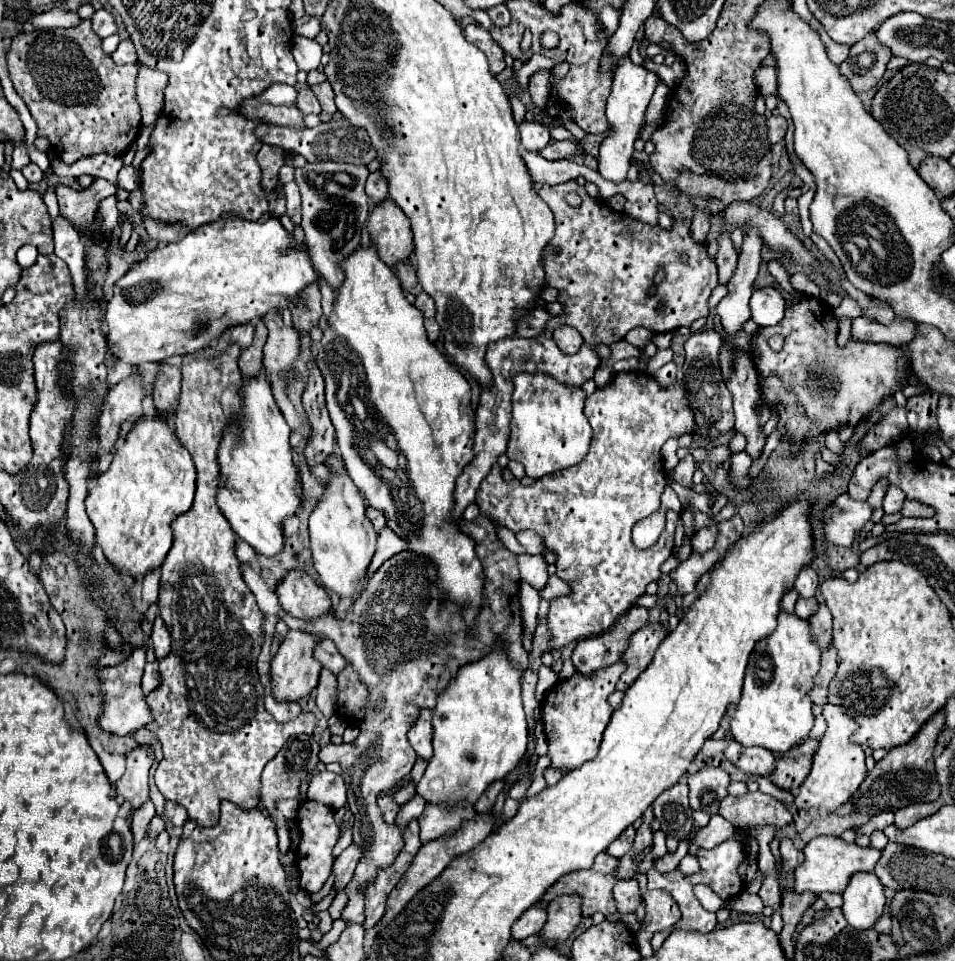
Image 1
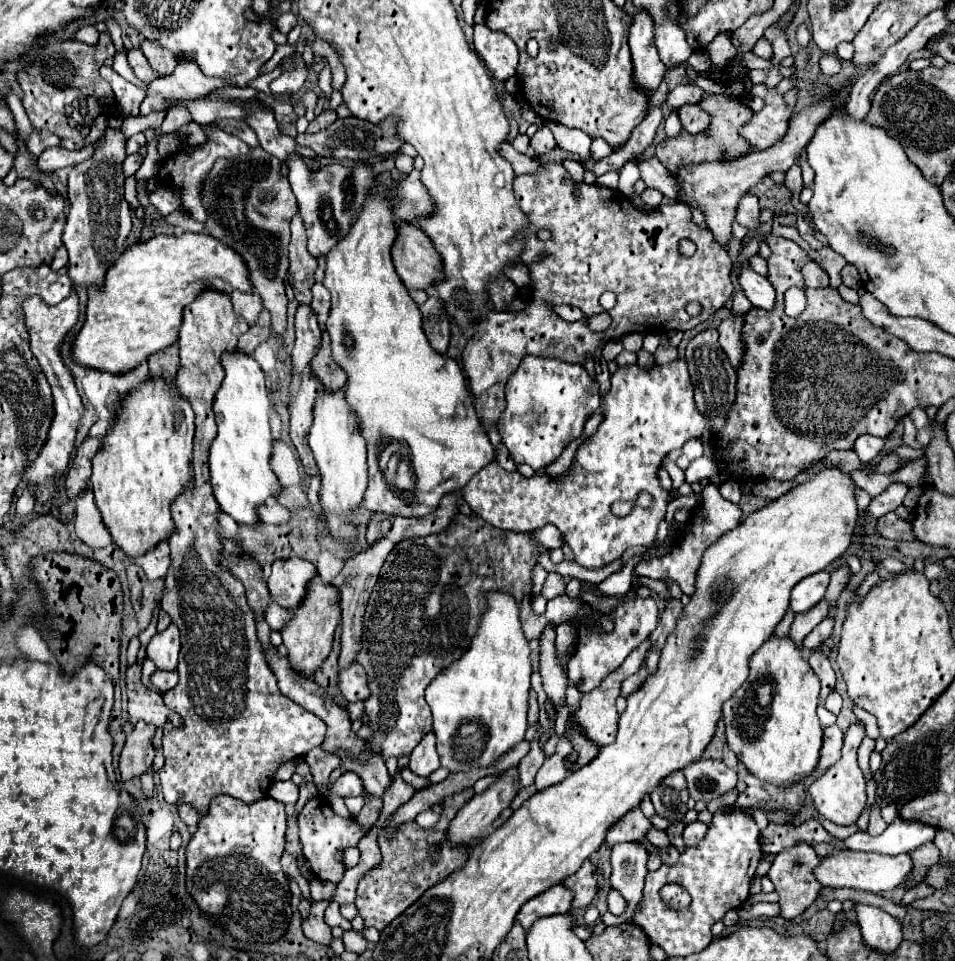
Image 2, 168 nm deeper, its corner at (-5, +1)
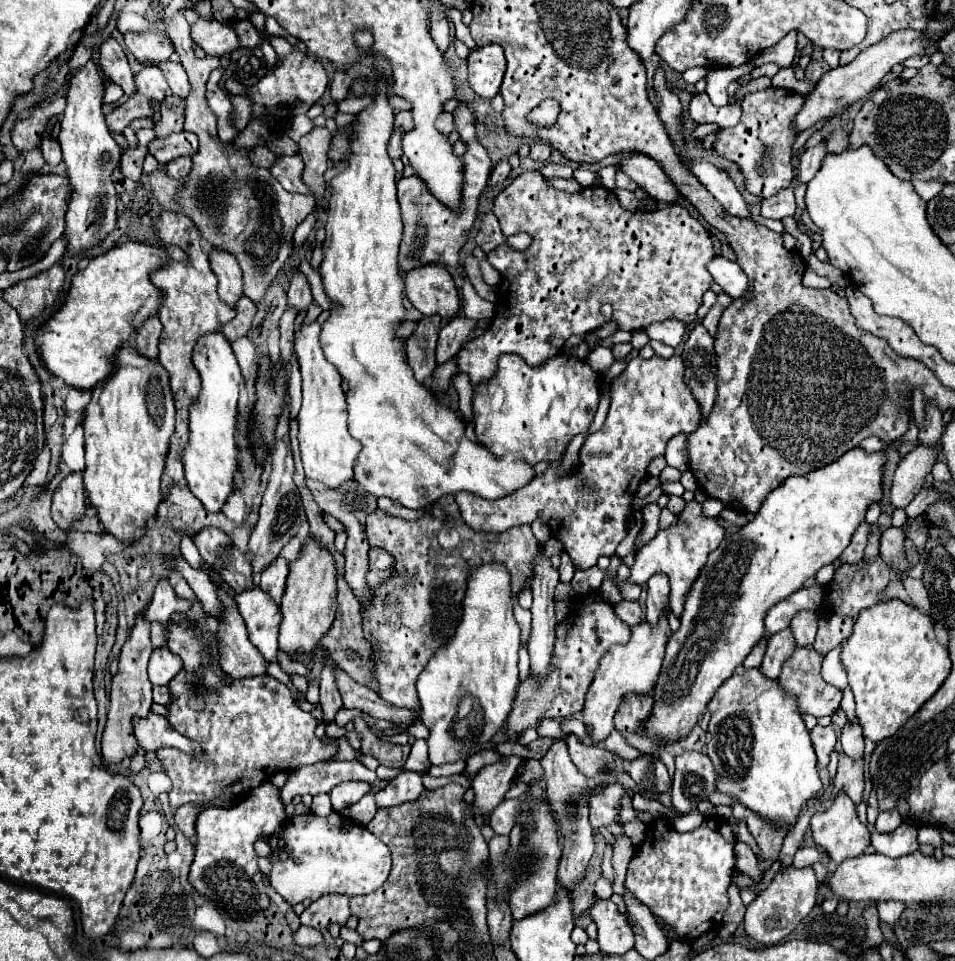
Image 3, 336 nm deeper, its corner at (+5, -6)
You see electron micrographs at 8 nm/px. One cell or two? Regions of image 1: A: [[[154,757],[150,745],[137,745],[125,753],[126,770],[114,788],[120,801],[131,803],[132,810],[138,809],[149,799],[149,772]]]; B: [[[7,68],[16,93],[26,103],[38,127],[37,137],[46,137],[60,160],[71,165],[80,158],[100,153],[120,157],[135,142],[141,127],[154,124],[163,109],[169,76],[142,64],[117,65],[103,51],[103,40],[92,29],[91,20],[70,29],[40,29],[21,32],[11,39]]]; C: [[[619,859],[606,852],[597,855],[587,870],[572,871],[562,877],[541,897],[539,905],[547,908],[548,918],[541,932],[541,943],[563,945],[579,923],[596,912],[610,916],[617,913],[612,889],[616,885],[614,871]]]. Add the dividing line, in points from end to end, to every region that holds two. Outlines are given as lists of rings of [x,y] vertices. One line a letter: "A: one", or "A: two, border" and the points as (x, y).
A: one
B: two, border (137, 64), (135, 96), (139, 105), (141, 126)
C: two, border (547, 907), (559, 894), (576, 893), (582, 901), (581, 915), (584, 918)

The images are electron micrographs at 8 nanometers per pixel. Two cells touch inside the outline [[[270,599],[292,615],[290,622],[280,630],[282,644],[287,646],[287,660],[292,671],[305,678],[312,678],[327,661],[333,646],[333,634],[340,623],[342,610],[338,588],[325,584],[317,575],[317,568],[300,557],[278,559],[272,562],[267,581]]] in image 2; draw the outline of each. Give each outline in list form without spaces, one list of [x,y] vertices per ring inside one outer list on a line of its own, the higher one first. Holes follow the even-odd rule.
[[[303,558],[275,560],[267,581],[270,599],[293,615],[306,599],[311,580],[316,576],[315,565]]]
[[[319,575],[311,580],[306,599],[299,610],[292,615],[290,622],[280,630],[282,644],[287,646],[287,660],[292,671],[305,678],[312,678],[319,667],[327,661],[333,646],[333,634],[340,623],[342,610],[338,588],[331,583],[325,584]]]

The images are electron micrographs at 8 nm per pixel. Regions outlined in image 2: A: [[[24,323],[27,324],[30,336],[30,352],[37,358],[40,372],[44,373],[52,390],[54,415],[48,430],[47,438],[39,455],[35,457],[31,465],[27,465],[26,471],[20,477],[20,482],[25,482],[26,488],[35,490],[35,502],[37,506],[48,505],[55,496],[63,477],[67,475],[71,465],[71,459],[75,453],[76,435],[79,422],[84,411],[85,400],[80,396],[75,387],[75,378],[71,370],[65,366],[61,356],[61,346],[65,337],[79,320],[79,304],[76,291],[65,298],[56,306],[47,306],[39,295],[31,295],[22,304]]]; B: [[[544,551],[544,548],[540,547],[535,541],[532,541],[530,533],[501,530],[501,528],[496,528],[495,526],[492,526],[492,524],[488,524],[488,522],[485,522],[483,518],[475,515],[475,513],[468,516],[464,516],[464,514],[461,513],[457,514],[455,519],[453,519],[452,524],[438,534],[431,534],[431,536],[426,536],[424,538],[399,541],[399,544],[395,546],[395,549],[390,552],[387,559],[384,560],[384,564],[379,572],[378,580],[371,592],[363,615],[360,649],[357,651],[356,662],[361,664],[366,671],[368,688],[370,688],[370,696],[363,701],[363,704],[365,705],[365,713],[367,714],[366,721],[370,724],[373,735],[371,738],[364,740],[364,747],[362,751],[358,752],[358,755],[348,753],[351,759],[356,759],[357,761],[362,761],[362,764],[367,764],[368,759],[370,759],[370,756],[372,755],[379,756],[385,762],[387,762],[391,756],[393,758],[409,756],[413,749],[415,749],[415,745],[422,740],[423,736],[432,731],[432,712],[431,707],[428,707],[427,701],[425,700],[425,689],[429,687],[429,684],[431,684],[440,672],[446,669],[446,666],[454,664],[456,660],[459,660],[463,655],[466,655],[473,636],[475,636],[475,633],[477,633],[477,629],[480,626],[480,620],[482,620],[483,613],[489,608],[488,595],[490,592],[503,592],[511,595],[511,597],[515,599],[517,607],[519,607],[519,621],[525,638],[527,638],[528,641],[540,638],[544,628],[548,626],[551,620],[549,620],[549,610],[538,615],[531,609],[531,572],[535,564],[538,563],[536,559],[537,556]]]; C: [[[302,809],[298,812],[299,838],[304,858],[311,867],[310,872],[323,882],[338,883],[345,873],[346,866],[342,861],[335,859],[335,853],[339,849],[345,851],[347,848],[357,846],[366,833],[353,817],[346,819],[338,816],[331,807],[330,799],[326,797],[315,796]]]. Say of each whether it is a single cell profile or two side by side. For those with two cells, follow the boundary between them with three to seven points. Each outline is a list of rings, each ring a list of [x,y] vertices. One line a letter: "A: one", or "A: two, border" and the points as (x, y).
A: one
B: one
C: one

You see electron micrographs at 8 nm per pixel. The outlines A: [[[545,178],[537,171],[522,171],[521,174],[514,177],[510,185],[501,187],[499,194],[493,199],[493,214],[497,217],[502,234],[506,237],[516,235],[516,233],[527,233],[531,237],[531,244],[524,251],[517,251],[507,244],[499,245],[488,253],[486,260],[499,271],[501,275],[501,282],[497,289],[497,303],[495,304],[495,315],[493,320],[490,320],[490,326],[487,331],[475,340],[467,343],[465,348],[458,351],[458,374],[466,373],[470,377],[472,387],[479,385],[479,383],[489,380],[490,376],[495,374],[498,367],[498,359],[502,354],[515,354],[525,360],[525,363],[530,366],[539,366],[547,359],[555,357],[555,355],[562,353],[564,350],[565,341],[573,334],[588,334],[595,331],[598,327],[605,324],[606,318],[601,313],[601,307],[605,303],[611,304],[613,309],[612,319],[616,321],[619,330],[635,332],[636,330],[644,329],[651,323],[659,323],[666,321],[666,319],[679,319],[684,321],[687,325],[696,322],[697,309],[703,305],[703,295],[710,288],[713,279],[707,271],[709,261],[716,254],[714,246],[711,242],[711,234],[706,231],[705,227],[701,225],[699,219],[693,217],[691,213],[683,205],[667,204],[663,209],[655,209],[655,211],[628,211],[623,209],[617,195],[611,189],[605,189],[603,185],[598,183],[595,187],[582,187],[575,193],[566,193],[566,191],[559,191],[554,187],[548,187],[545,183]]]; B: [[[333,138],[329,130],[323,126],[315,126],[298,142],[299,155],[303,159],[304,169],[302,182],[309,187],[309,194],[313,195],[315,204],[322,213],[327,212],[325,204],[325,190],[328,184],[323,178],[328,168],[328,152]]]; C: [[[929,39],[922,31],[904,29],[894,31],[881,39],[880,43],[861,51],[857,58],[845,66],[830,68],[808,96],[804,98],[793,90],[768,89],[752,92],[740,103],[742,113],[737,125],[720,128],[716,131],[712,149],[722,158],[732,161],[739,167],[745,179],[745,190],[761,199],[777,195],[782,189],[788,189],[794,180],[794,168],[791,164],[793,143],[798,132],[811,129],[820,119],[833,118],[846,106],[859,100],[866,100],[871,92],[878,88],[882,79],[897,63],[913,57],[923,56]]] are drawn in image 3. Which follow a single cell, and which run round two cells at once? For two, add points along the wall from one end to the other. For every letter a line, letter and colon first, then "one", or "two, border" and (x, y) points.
A: one
B: one
C: two, border (806, 98), (793, 118), (793, 128), (797, 132)

